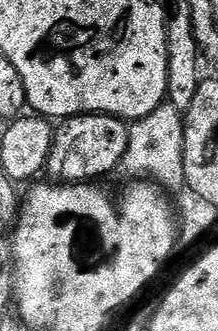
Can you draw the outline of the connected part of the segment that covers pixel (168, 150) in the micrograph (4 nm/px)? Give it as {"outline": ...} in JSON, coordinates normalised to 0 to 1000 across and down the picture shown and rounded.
{"outline":[[[752,311],[661,360],[596,378],[587,456],[550,502],[596,541],[683,541],[766,574],[849,562],[839,332]]]}

